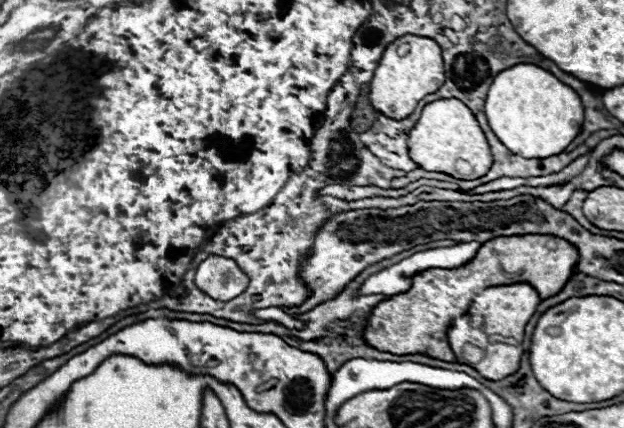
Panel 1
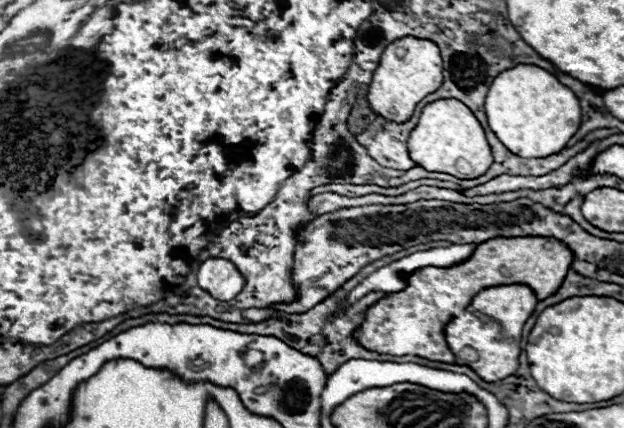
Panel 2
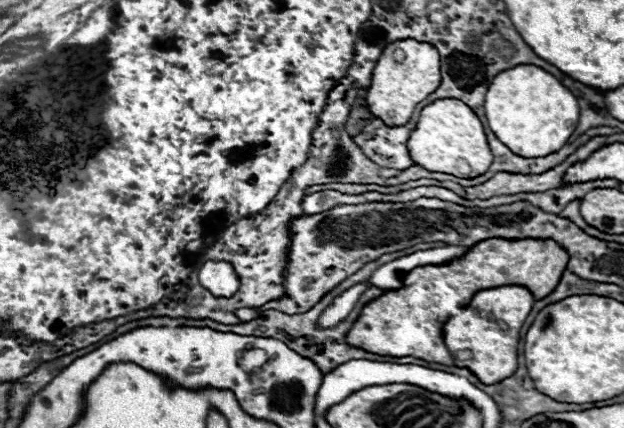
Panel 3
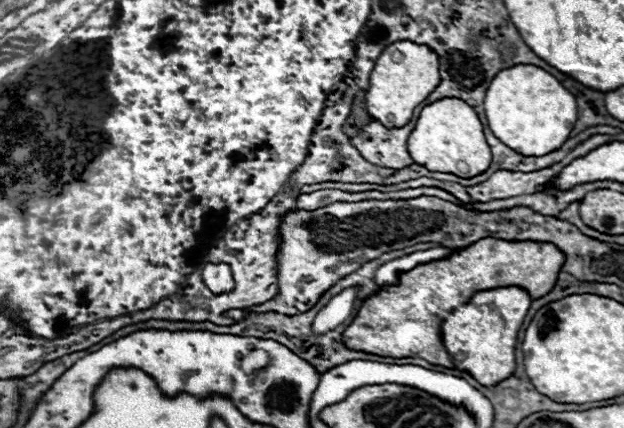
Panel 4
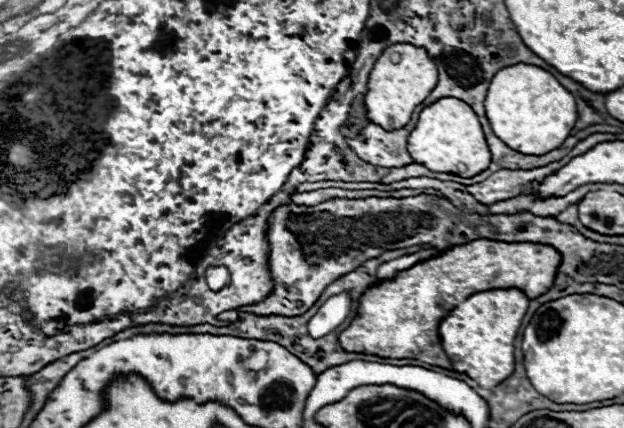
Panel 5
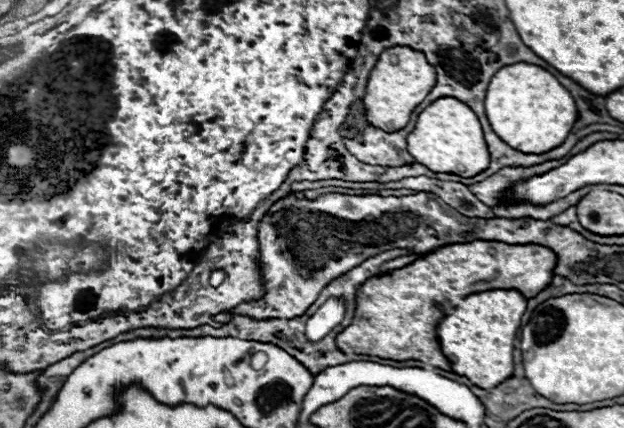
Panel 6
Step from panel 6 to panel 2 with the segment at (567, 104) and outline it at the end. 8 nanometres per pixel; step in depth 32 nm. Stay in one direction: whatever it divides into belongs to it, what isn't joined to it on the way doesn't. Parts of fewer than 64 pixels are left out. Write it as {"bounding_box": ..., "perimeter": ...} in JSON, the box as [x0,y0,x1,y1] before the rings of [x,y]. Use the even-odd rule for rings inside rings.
{"bounding_box":[484,66,582,158],"perimeter":[[[514,66],[508,68],[504,72],[500,72],[488,94],[486,94],[486,104],[484,104],[486,116],[488,116],[488,124],[492,128],[492,132],[498,136],[498,140],[512,152],[518,154],[522,158],[536,158],[536,156],[552,156],[558,154],[568,140],[576,134],[578,126],[580,126],[580,118],[582,118],[582,108],[580,108],[580,100],[578,96],[564,84],[558,82],[556,76],[552,76],[550,72],[538,68],[538,66]]]}

